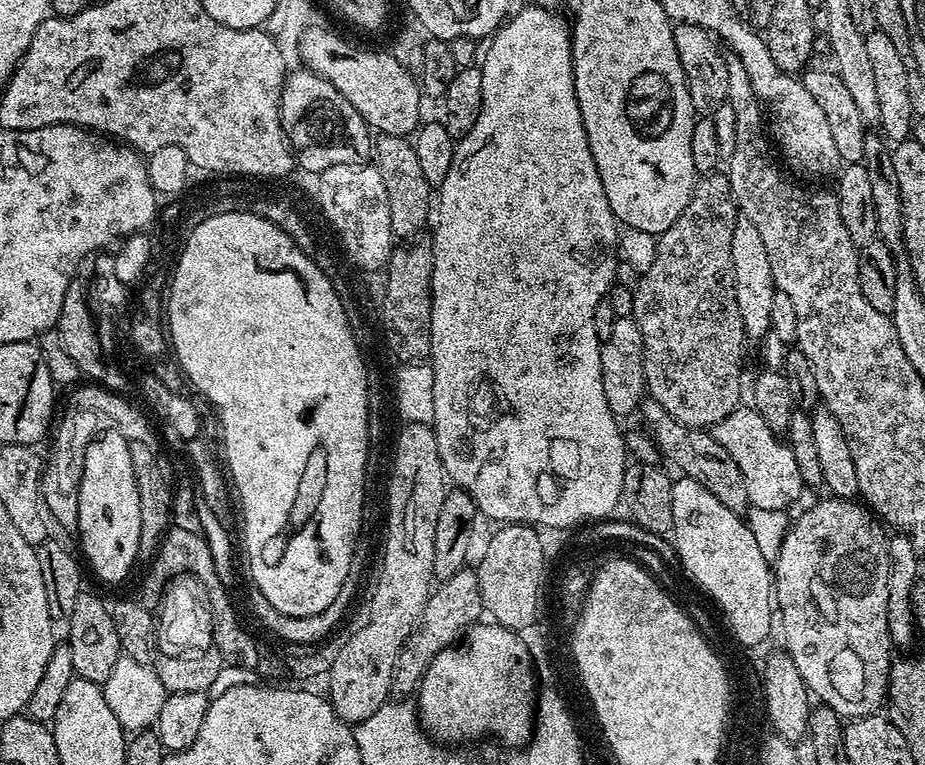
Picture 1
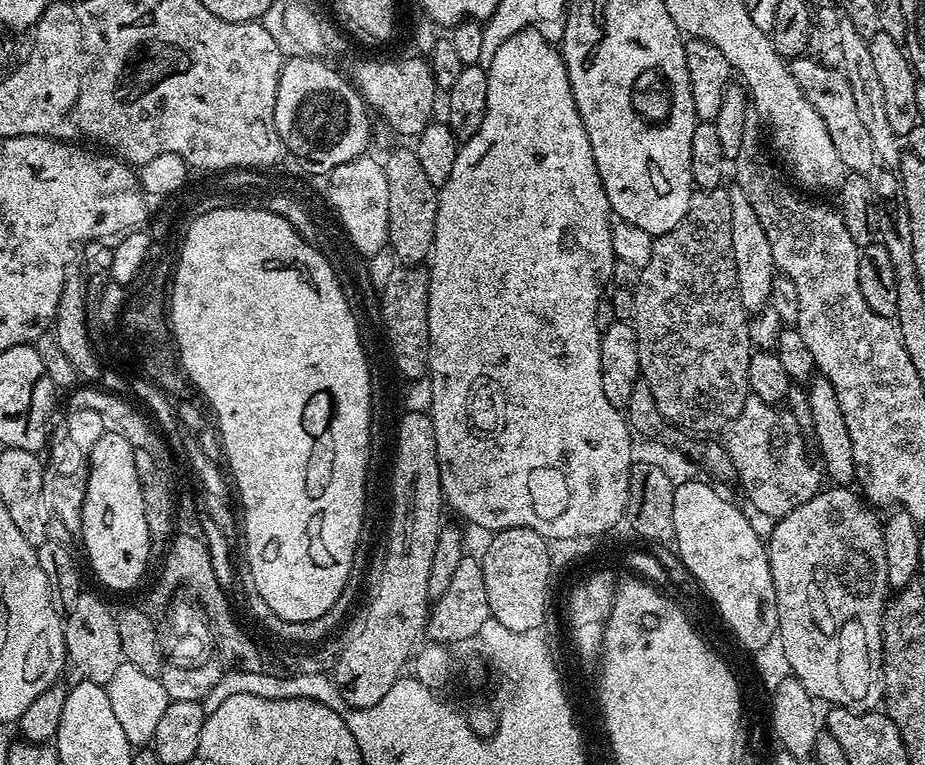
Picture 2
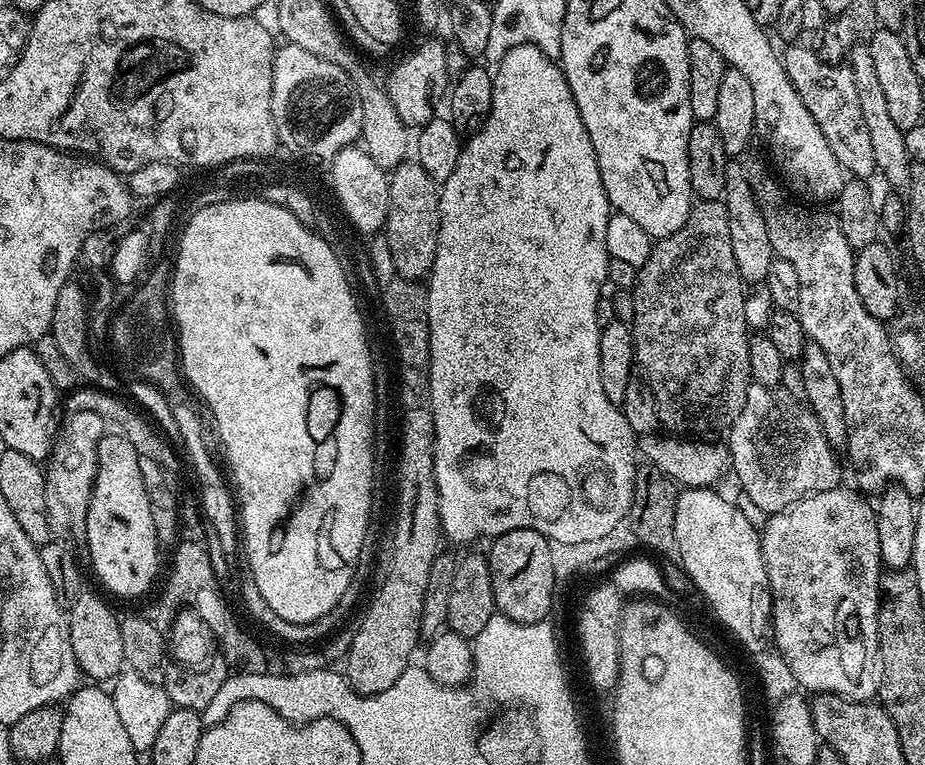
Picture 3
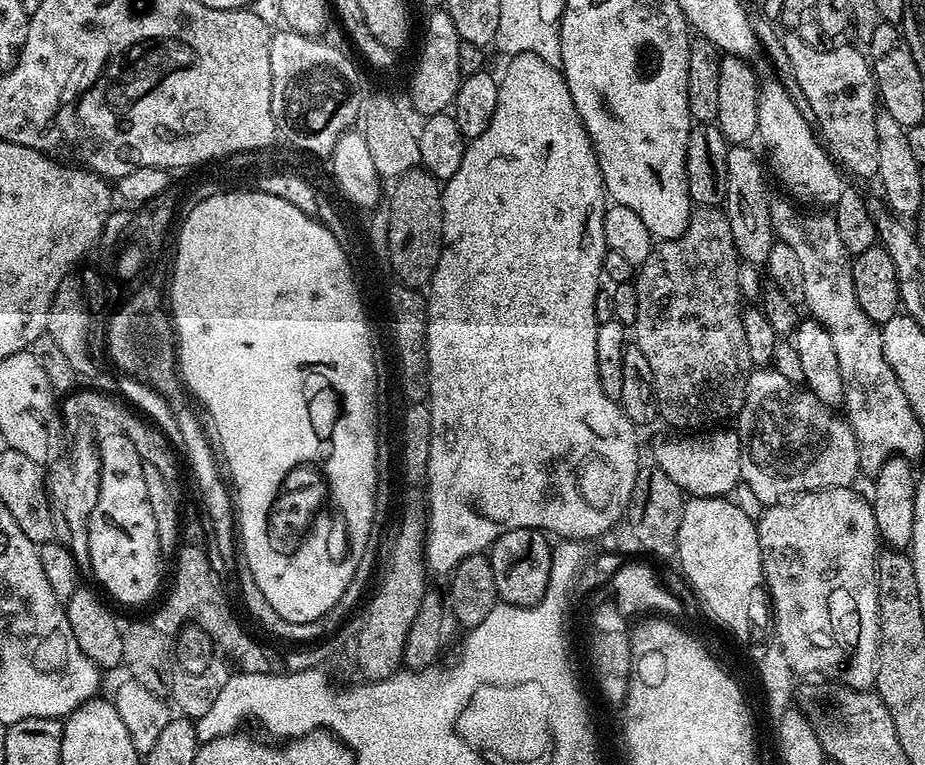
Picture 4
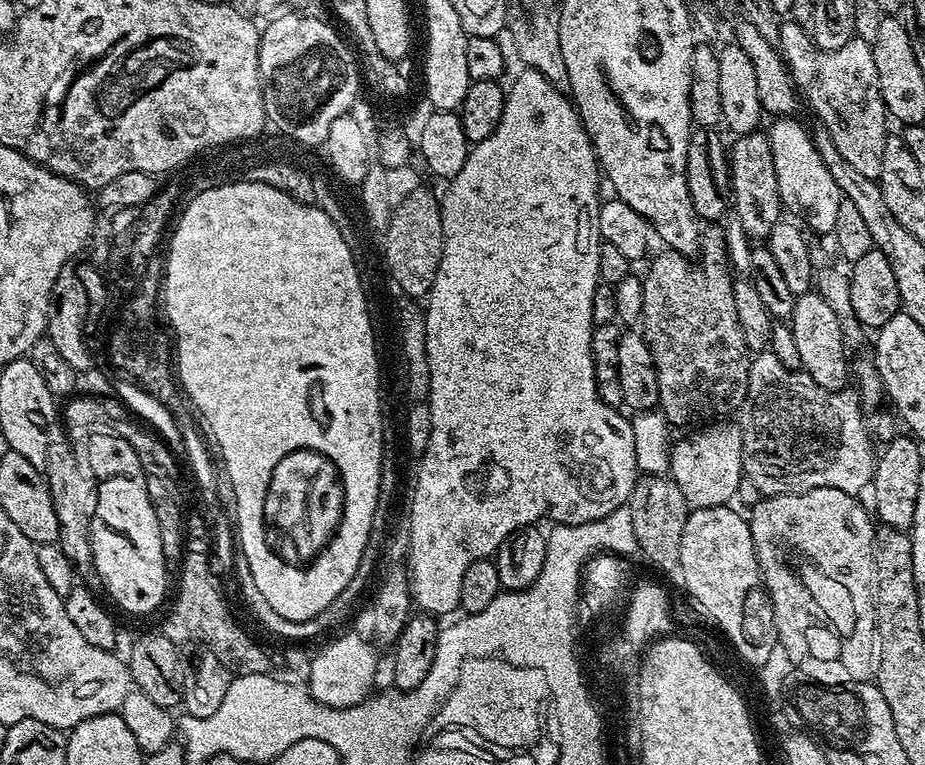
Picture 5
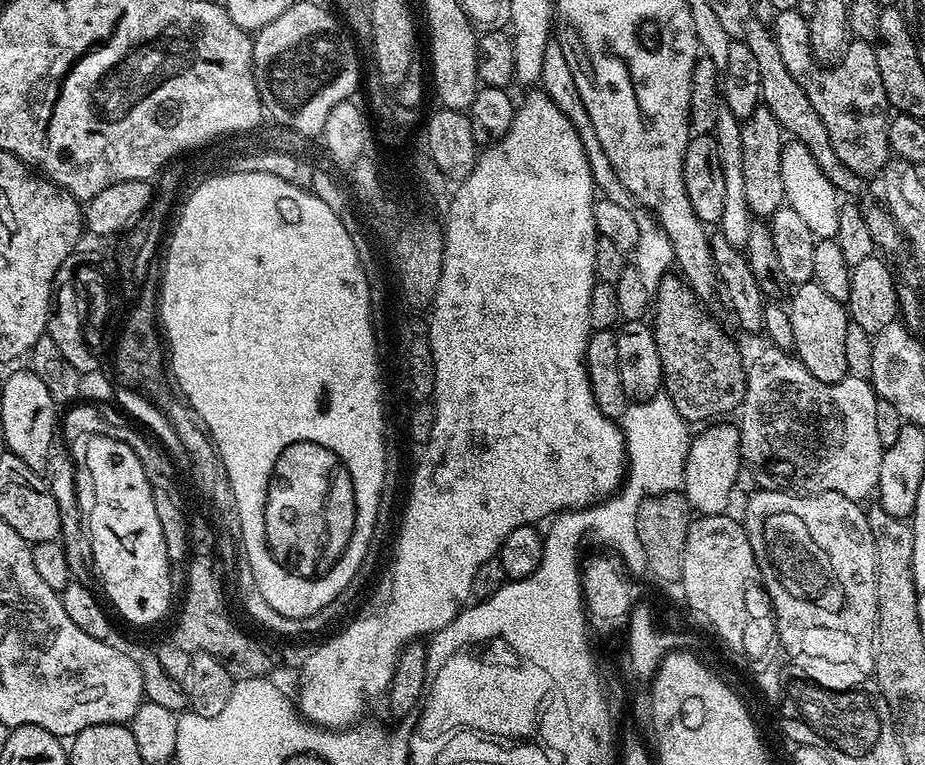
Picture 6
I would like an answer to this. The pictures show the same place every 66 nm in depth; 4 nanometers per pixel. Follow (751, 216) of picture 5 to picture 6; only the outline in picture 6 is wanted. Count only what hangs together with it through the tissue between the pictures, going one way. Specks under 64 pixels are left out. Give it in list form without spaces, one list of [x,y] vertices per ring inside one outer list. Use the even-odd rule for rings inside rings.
[[[758,107],[750,118],[739,125],[740,153],[738,159],[742,170],[742,194],[745,195],[745,206],[756,218],[771,218],[776,211],[785,207],[782,190],[782,150],[786,143],[785,133],[780,123],[770,114],[766,107]]]

